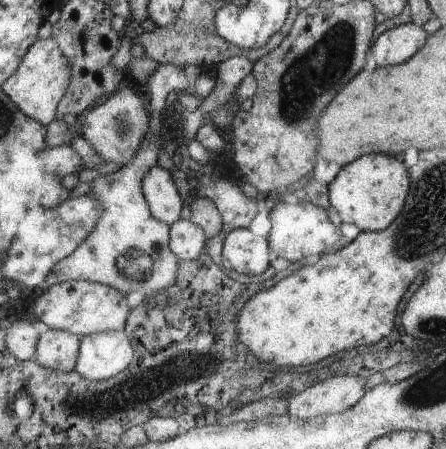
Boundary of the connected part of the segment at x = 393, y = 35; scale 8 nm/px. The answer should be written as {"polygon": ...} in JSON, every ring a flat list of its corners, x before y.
{"polygon":[[414,23,403,24,382,33,372,45,377,67,405,63,424,46,428,37,423,27]]}

